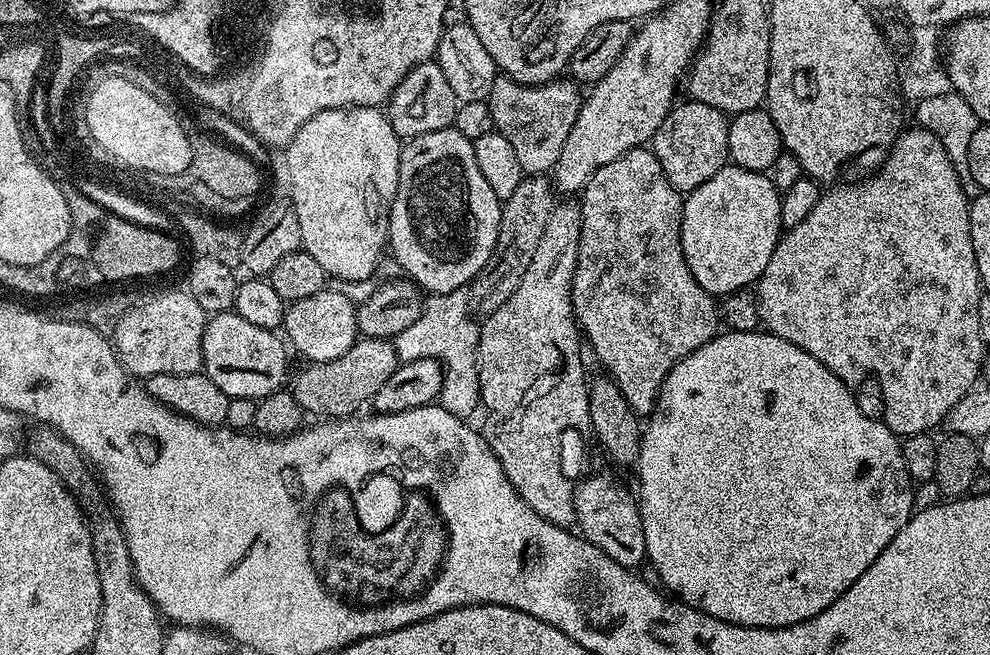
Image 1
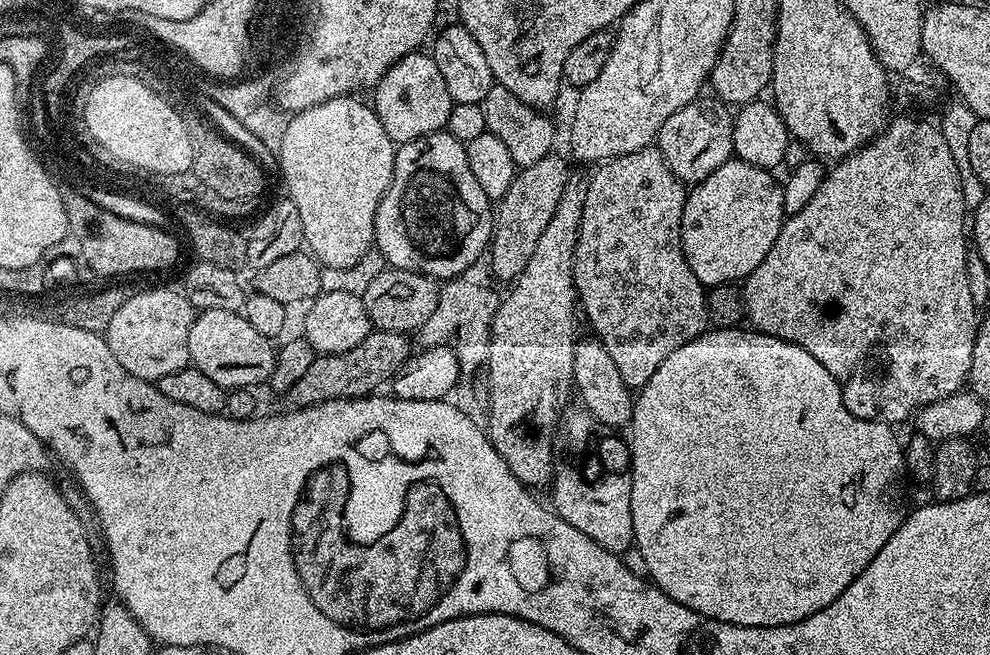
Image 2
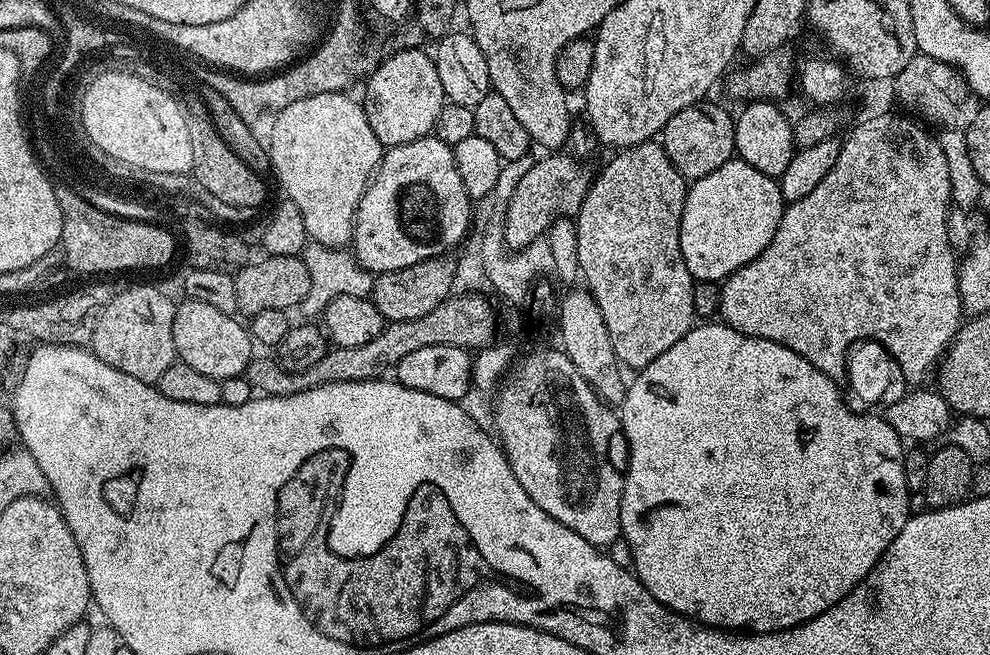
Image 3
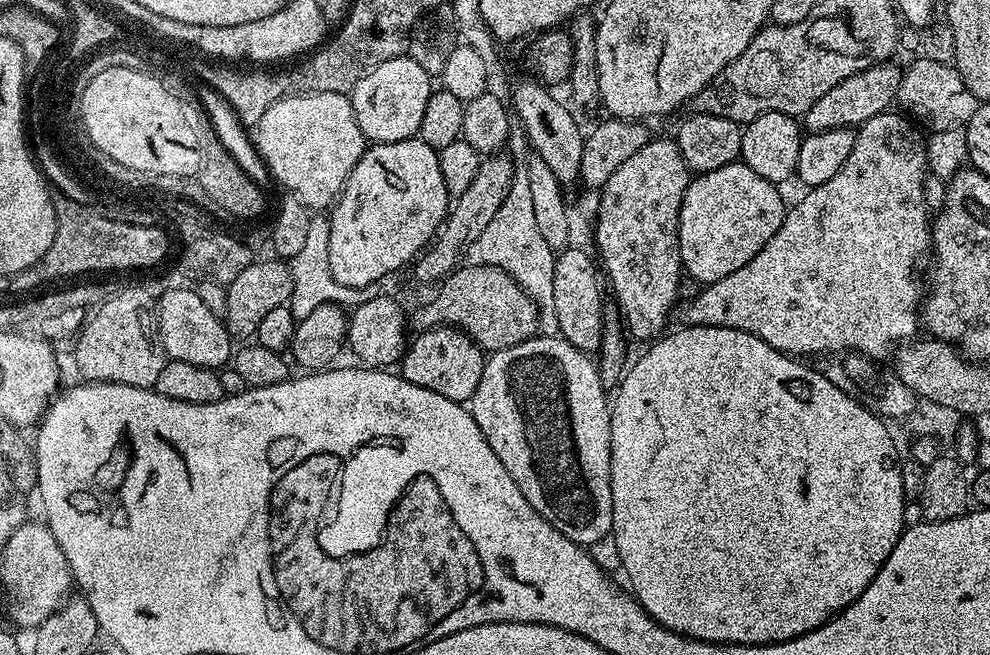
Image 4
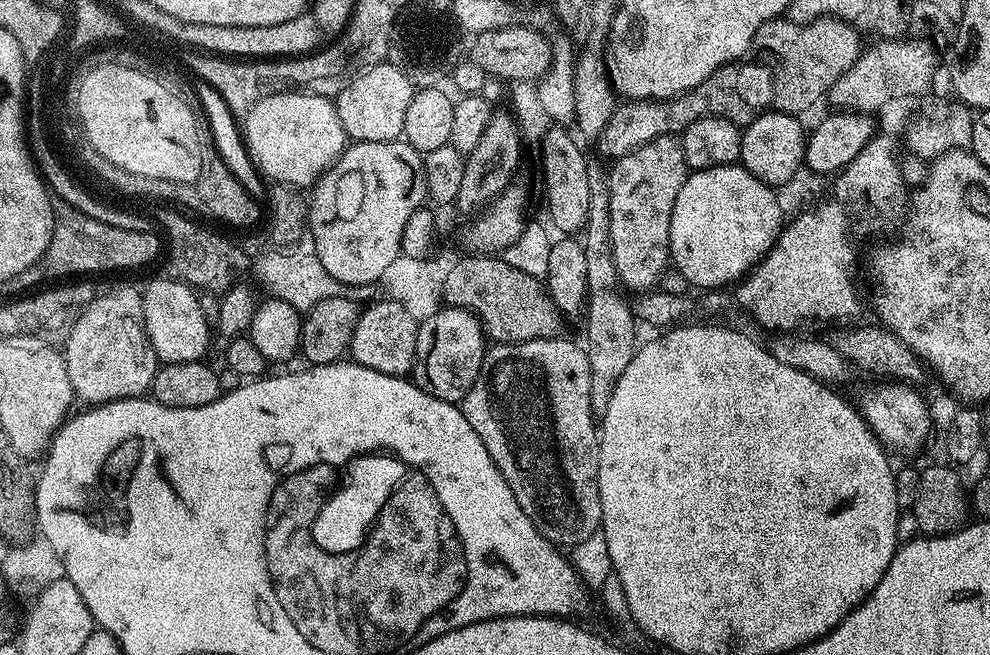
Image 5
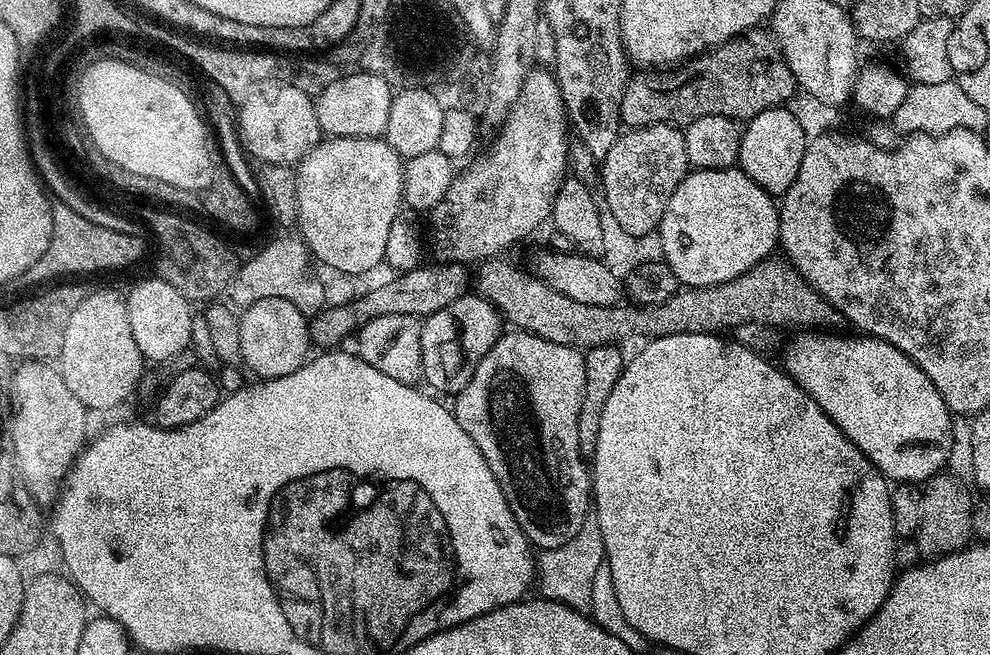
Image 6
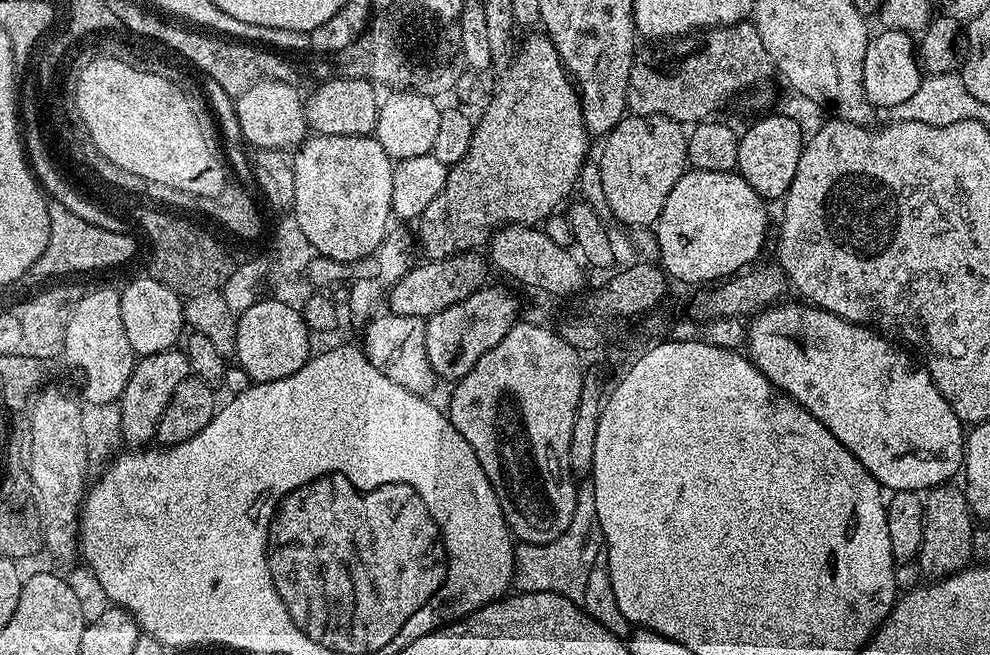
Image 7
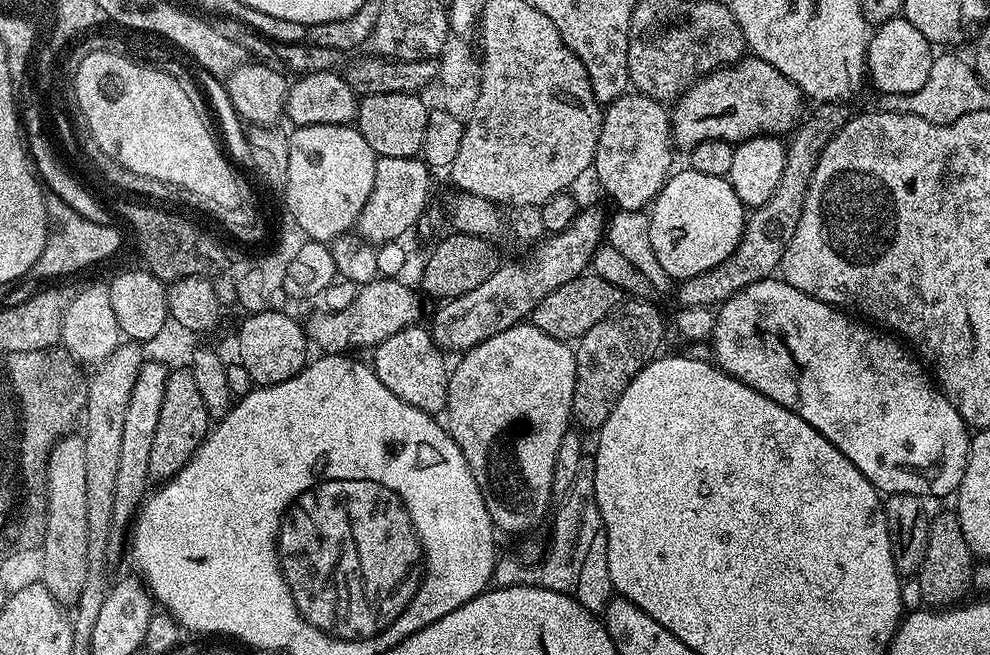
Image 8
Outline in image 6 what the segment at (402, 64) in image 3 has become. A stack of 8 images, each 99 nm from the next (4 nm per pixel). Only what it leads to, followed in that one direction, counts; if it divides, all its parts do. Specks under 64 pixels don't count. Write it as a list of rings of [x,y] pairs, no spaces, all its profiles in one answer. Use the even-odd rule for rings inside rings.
[[[349,71],[349,76],[337,75],[326,90],[315,97],[316,117],[321,133],[331,138],[370,138],[375,140],[384,136],[386,122],[390,118],[390,106],[394,88],[386,77],[374,72]]]

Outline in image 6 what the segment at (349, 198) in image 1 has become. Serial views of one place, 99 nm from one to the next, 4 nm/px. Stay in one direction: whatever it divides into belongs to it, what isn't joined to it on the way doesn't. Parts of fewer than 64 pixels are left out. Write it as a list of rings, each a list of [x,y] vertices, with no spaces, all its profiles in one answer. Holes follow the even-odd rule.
[[[272,82],[249,93],[244,103],[238,108],[238,131],[245,153],[260,164],[299,165],[300,161],[304,159],[304,155],[322,139],[313,97],[307,96],[292,82]]]

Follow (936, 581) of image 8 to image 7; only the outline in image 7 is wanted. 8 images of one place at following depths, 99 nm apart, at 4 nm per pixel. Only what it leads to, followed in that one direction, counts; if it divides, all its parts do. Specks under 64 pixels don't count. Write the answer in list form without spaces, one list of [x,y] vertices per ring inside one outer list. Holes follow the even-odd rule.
[[[955,483],[939,484],[923,497],[924,525],[922,526],[922,546],[918,561],[923,575],[928,578],[953,576],[955,572],[969,567],[973,559],[971,552],[974,517],[968,507],[968,497],[963,487]]]

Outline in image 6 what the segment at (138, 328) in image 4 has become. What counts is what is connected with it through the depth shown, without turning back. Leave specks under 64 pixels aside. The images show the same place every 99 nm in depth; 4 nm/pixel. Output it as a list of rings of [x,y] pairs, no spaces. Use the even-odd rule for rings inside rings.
[[[110,289],[89,291],[84,301],[68,313],[68,323],[60,340],[58,367],[63,383],[70,386],[74,401],[86,406],[114,406],[119,409],[123,400],[132,396],[140,384],[146,361],[134,342],[134,330],[130,330],[128,302]]]

